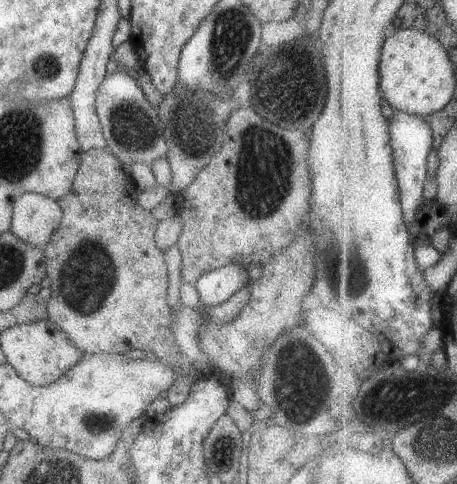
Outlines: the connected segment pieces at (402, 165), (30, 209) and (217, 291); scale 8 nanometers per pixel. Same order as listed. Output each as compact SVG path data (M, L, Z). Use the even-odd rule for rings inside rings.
M396 111L391 120L391 146L394 148L395 170L402 196L403 212L407 224L418 218L423 202L423 186L427 178L427 156L434 150L434 132L422 115Z
M25 193L15 200L10 231L25 244L42 249L59 226L62 210L56 200Z
M231 263L199 276L194 286L201 304L205 306L221 304L243 286L248 286L251 280L247 271L241 265Z

